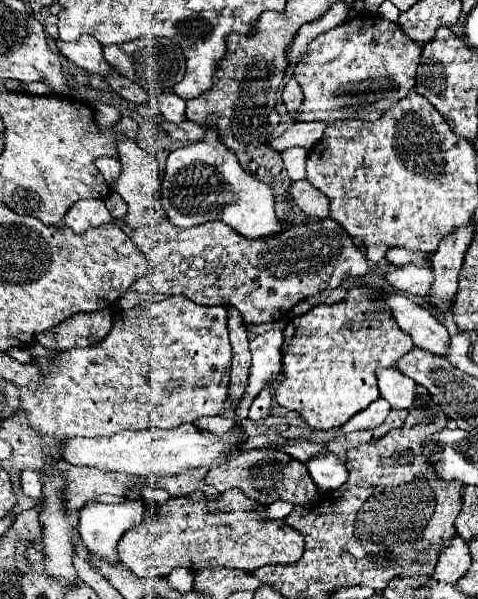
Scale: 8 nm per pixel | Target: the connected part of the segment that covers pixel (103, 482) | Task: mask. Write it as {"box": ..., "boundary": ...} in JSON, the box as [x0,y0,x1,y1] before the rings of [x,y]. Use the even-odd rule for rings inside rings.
{"box":[62,466,142,510],"boundary":[[[72,466],[62,468],[68,478],[66,488],[66,508],[80,510],[88,500],[100,494],[114,494],[126,498],[128,490],[142,490],[142,478],[124,472],[104,472],[92,466]]]}

